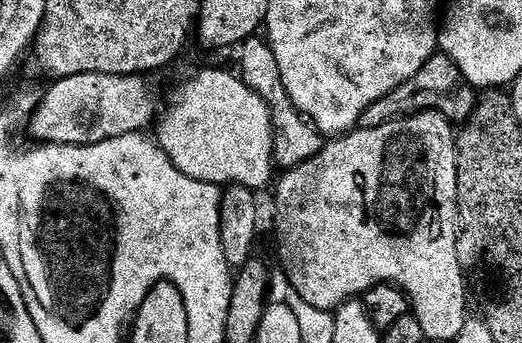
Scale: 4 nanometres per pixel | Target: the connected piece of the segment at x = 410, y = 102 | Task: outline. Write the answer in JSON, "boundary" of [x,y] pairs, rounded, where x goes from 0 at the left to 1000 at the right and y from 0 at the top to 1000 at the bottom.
{"boundary":[[[839,152],[822,166],[818,187],[810,187],[810,198],[803,198],[803,210],[787,222],[787,233],[764,245],[764,257],[734,280],[734,292],[718,292],[718,303],[711,303],[695,327],[695,338],[688,338],[684,367],[693,379],[726,373],[734,362],[751,356],[755,344],[778,344],[782,332],[801,332],[812,321],[839,321],[862,356],[887,362],[898,347],[908,306],[908,254],[900,251],[898,236],[889,227],[879,198],[854,157]]]}

